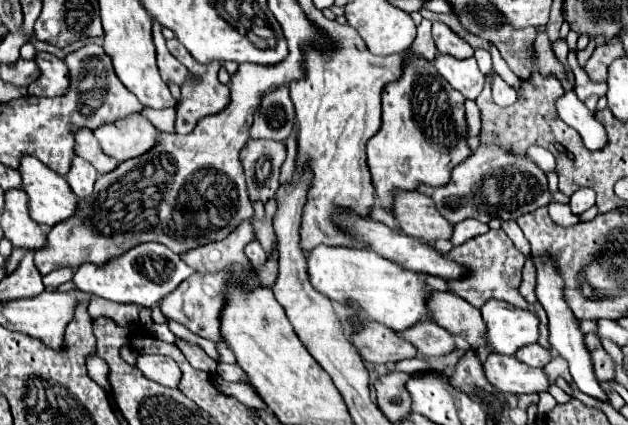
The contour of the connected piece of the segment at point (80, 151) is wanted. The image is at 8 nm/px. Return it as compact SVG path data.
M83 127L83 131L75 131L75 153L87 159L101 175L107 171L113 171L115 165L119 163L117 159L111 159L101 151L97 139L93 137L91 131L87 131L87 127Z

